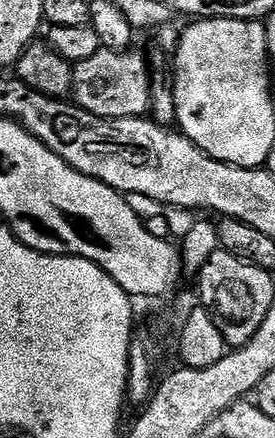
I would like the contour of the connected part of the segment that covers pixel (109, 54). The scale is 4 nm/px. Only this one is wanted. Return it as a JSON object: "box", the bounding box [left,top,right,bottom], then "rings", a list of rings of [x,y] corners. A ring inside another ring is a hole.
{"box":[73,49,151,119],"rings":[[[101,49],[93,57],[78,60],[73,67],[73,99],[89,113],[106,119],[133,119],[143,117],[151,110],[151,71],[146,58],[143,59],[135,49],[109,51]]]}

